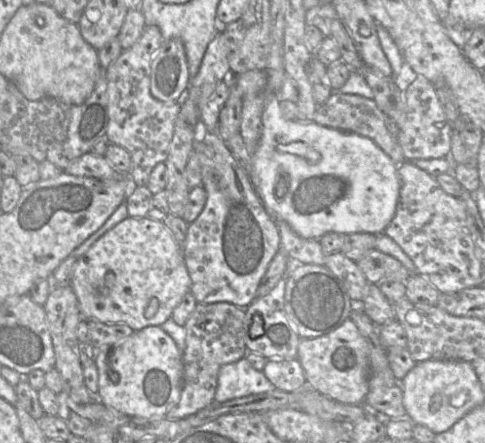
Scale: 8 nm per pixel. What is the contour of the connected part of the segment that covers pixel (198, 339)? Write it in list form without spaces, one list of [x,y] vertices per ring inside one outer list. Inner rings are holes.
[[[228,302],[197,303],[186,324],[186,346],[183,350],[183,389],[179,402],[165,415],[168,419],[182,419],[205,409],[215,401],[220,368],[245,357],[244,318],[246,308]]]

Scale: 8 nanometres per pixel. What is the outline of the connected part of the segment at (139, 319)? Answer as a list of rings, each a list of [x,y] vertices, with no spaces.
[[[129,216],[77,259],[70,285],[82,318],[123,323],[138,331],[168,320],[183,296],[190,292],[191,279],[183,248],[164,221]]]

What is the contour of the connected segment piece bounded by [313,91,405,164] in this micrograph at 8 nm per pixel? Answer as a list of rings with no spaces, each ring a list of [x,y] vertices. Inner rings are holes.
[[[332,91],[329,98],[323,104],[318,105],[313,120],[323,126],[357,133],[372,139],[395,164],[400,164],[405,160],[398,140],[389,133],[385,125],[384,113],[378,108],[373,98]]]

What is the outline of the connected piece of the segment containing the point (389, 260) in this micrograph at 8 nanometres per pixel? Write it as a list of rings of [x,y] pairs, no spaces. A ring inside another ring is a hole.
[[[377,249],[367,251],[357,264],[369,283],[392,280],[405,284],[412,275],[396,258]]]

